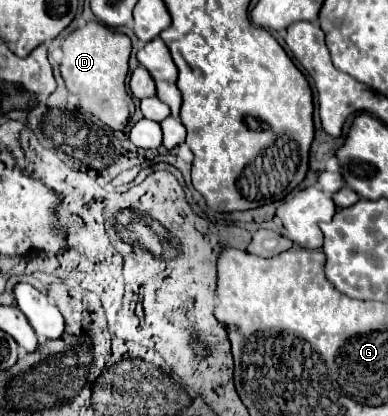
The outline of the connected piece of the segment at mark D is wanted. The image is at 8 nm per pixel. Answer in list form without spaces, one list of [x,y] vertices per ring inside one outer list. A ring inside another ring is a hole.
[[[98,21],[86,23],[82,29],[72,31],[62,45],[60,73],[70,93],[78,95],[80,107],[96,115],[112,129],[124,129],[134,113],[134,101],[126,93],[126,75],[130,59],[130,37],[118,33]]]

